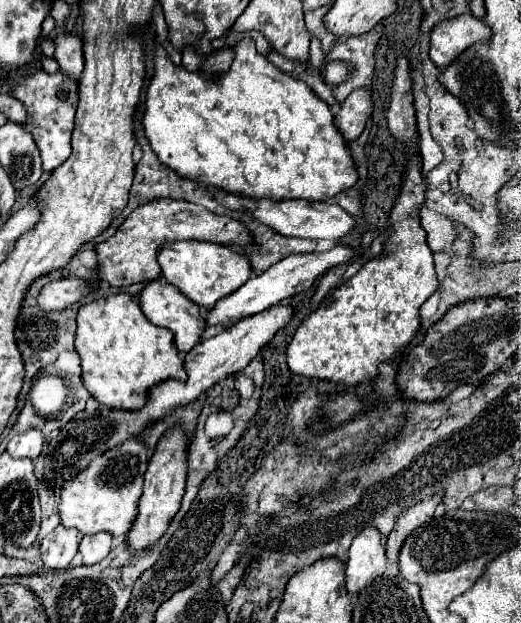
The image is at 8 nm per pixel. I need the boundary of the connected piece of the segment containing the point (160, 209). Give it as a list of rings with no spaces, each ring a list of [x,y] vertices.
[[[153,199],[133,209],[133,213],[119,225],[117,233],[105,243],[99,243],[95,247],[95,253],[97,253],[95,279],[107,281],[111,287],[127,287],[133,283],[159,279],[161,269],[157,265],[157,253],[163,243],[173,243],[179,239],[205,239],[205,241],[221,243],[221,245],[239,243],[241,247],[251,243],[247,227],[235,219],[219,217],[207,211],[205,207],[193,205],[189,201]]]

